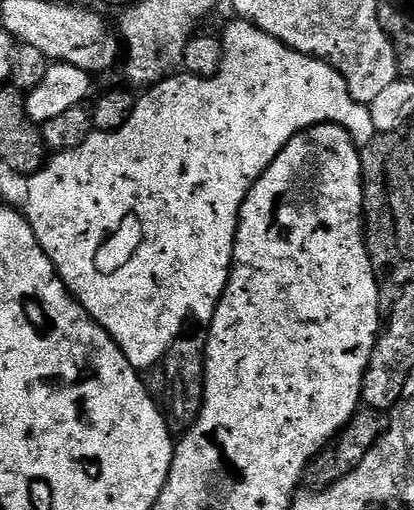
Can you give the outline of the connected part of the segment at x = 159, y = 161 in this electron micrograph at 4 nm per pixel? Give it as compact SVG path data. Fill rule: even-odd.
M235 18L235 21L229 23L224 32L221 32L221 39L224 44L225 63L214 78L196 78L194 74L184 72L162 78L156 86L150 86L147 92L142 93L145 95L137 98L137 107L131 112L131 120L127 120L123 128L91 133L73 150L54 153L41 169L27 178L29 191L25 194L23 214L28 218L29 226L35 232L43 252L57 269L65 287L72 292L82 308L109 333L111 340L119 344L123 356L127 356L127 360L138 372L145 372L148 366L153 366L156 362L158 365L164 359L171 344L186 329L185 321L189 317L202 324L212 322L213 313L217 311L225 285L229 283L229 272L233 268L233 245L243 200L249 195L255 180L259 180L271 160L279 156L279 152L294 136L302 130L310 130L312 126L341 126L360 148L371 144L371 140L378 135L368 105L353 99L351 92L347 92L343 76L334 66L283 45L275 36L263 32L253 22L242 18Z

